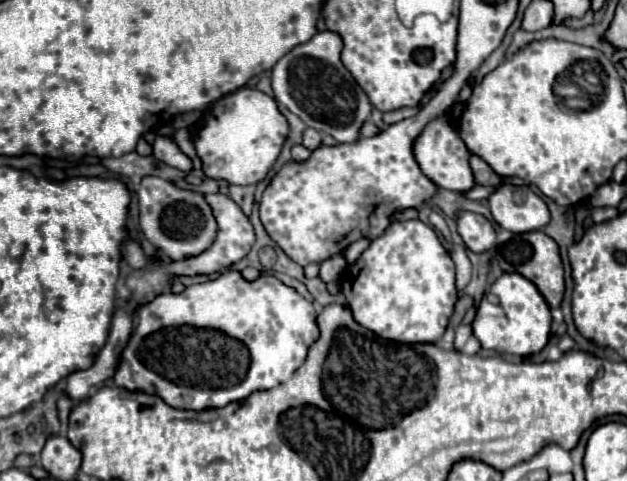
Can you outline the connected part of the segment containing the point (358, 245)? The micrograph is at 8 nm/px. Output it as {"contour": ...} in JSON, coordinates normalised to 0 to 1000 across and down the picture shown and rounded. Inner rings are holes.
{"contour":[[[584,495],[568,499],[568,503],[565,503],[565,507],[561,507],[561,511],[558,511],[552,524],[549,524],[552,545],[555,545],[555,549],[565,549],[565,545],[574,536],[574,528],[577,528],[577,524],[587,516],[587,507],[590,507],[590,503],[587,503]]]}

